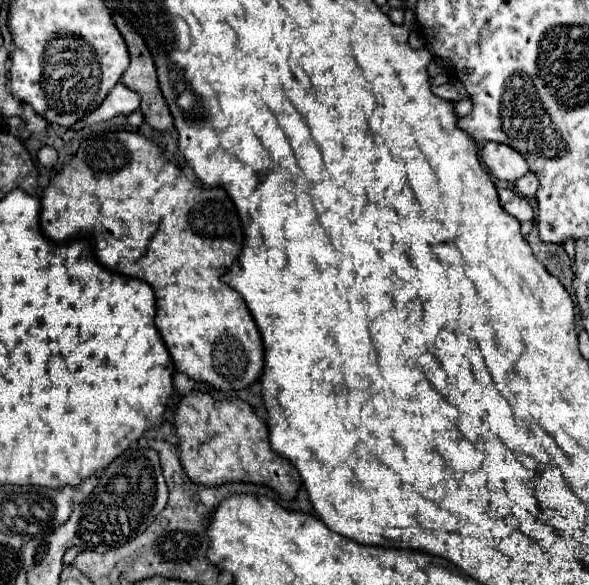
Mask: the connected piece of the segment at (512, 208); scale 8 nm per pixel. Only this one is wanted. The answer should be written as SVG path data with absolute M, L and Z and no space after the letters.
M502 188L502 190L498 190L498 194L500 194L500 204L502 204L502 208L504 208L508 214L516 216L520 222L534 218L534 212L532 212L530 202L528 202L526 198L518 196L514 190Z

